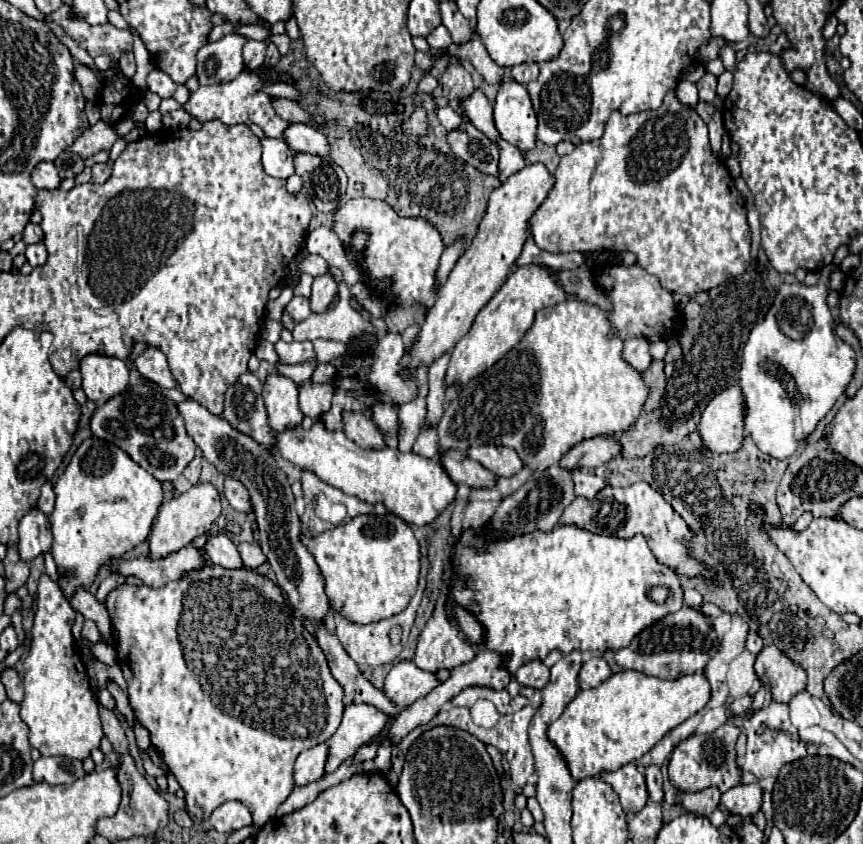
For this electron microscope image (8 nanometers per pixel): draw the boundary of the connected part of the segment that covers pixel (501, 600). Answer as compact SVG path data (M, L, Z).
M561 525L547 533L535 531L489 543L481 539L481 529L469 529L461 533L459 545L455 545L455 567L457 583L451 585L449 597L455 605L463 605L479 617L489 649L511 655L507 661L511 673L527 661L543 661L553 649L563 653L617 651L627 647L639 631L683 607L683 589L677 573L655 559L643 535L619 539Z

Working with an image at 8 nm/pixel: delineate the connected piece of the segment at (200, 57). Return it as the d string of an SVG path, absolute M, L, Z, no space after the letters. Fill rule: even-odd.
M225 35L217 43L207 43L197 53L197 73L199 85L229 83L243 71L243 41L241 35Z

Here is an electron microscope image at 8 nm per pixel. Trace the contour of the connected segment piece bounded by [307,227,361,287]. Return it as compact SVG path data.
M319 227L315 231L309 231L307 251L321 255L331 267L339 269L343 273L343 281L349 287L353 287L355 283L361 281L361 275L357 273L355 265L345 255L343 243L339 241L339 237L335 237L335 233L329 227Z

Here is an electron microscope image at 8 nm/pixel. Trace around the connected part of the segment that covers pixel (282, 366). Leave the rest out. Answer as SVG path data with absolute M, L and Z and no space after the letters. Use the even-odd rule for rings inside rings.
M315 359L305 361L305 363L299 363L299 365L287 365L287 363L281 363L281 361L275 363L277 373L283 375L283 377L293 379L295 383L303 383L303 381L307 381L307 379L313 375L315 367L317 367L317 361L315 361Z

